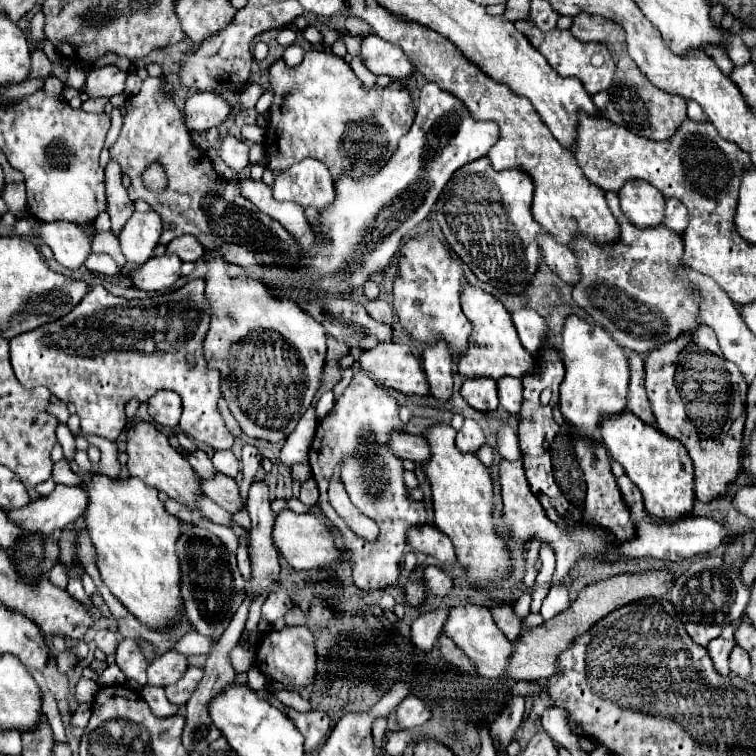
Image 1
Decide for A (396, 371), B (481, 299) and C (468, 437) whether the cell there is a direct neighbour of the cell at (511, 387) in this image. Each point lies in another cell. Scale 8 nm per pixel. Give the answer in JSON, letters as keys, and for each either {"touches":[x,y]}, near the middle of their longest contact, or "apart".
{"A":"apart","B":{"touches":[509,376]},"C":"apart"}

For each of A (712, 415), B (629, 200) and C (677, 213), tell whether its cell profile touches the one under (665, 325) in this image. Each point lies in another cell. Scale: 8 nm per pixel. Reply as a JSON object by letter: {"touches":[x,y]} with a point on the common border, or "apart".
{"A":{"touches":[673,338]},"B":{"touches":[629,219]},"C":{"touches":[670,230]}}

